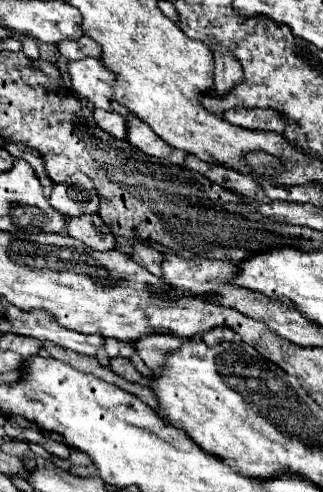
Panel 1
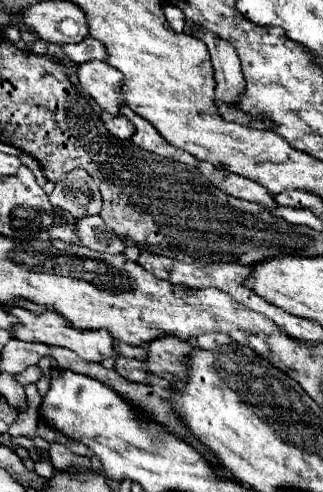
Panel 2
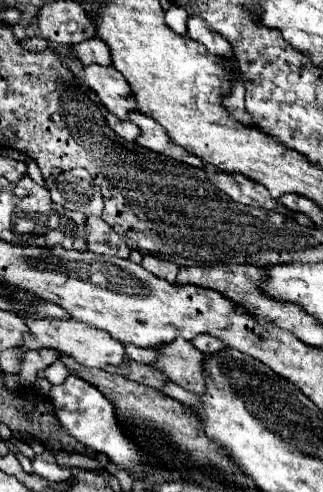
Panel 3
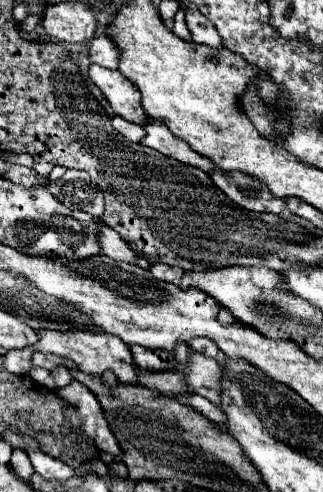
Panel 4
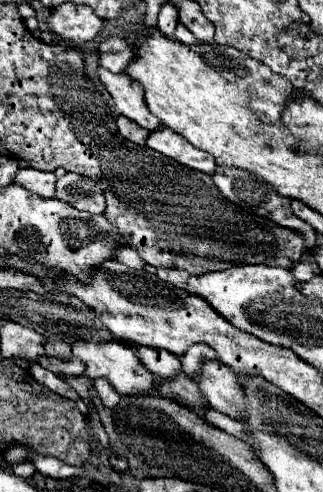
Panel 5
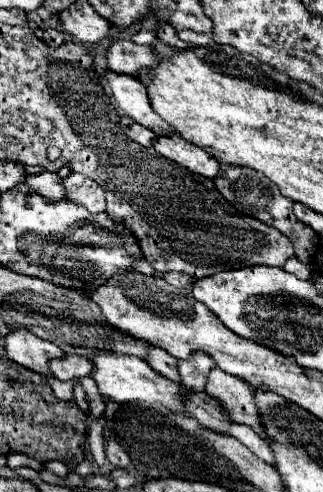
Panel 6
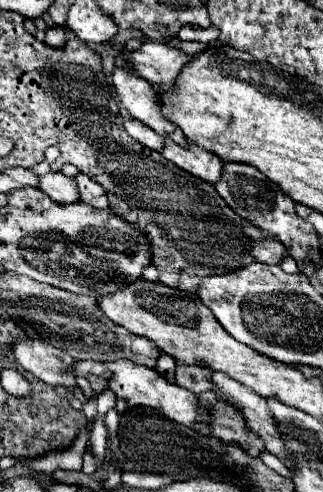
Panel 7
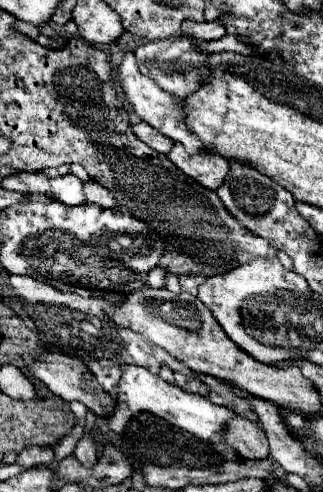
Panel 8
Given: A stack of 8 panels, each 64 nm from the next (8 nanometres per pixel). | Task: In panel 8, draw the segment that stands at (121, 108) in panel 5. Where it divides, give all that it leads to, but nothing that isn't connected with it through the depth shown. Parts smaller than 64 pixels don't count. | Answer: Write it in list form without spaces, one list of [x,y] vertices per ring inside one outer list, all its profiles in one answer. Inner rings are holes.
[[[128,52],[118,68],[118,80],[120,80],[120,86],[124,90],[124,96],[128,100],[128,104],[134,108],[134,114],[144,120],[146,124],[150,124],[152,128],[156,128],[158,132],[162,132],[164,136],[172,138],[174,142],[182,142],[186,152],[196,152],[196,150],[202,150],[204,144],[186,130],[186,124],[184,124],[184,114],[182,114],[182,102],[174,96],[170,96],[168,92],[162,92],[156,84],[152,84],[152,80],[148,80],[146,76],[142,76],[136,68],[136,60],[134,60],[134,52]]]

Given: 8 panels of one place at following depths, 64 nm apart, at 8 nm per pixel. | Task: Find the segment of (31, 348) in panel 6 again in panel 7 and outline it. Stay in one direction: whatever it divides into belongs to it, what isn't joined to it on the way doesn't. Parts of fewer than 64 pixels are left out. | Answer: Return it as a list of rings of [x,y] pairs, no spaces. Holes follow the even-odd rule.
[[[22,338],[20,342],[12,344],[12,352],[16,362],[36,378],[44,380],[52,386],[68,386],[74,388],[74,376],[72,376],[72,364],[74,358],[66,354],[64,350],[46,344],[40,338]]]

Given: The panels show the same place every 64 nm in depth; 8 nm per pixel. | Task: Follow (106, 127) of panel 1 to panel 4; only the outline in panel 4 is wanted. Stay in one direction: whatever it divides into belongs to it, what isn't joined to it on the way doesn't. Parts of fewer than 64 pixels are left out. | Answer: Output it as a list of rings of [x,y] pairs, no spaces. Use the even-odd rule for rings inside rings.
[[[114,116],[112,118],[112,126],[118,134],[122,134],[126,140],[130,142],[140,142],[144,138],[144,128],[140,124],[132,124],[132,122],[126,122],[124,118],[120,116]]]

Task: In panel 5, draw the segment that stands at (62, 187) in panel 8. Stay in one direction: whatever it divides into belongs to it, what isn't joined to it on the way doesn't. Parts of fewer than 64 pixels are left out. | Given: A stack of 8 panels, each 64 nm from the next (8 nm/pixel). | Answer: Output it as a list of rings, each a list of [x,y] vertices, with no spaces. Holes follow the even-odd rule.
[[[20,168],[16,172],[14,182],[38,196],[54,196],[56,176],[52,172],[38,172],[34,168]]]

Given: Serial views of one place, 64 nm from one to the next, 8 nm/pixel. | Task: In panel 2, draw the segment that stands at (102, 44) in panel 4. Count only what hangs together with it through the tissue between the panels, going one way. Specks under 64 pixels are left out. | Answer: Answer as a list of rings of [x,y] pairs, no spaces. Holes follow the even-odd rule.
[[[90,36],[78,44],[64,44],[62,48],[64,48],[64,54],[76,64],[82,64],[88,60],[106,60],[106,48]]]

